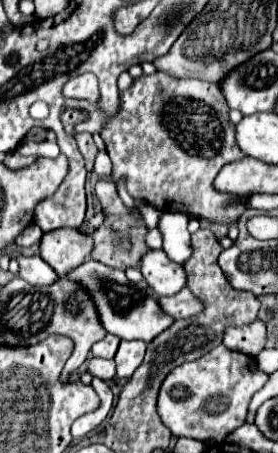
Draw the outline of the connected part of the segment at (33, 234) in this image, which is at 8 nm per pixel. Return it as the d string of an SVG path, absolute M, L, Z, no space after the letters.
M27 226L19 236L17 236L17 246L33 246L33 244L37 244L39 240L41 240L41 236L43 236L43 230L39 228L39 226Z

